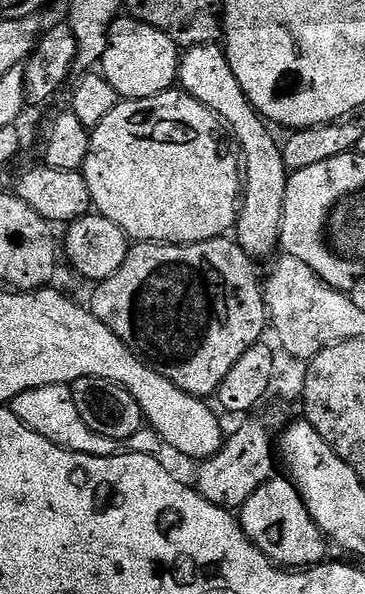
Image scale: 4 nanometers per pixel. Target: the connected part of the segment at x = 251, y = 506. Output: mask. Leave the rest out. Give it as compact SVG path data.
M274 477L266 481L239 508L239 522L243 533L270 563L282 569L308 569L326 562L327 540L309 515L301 494L288 477Z

